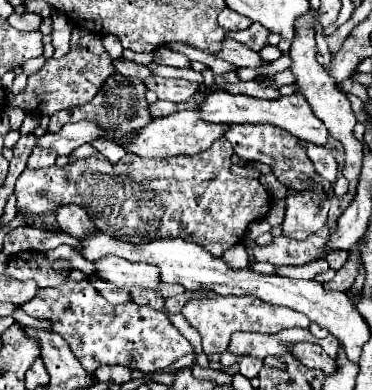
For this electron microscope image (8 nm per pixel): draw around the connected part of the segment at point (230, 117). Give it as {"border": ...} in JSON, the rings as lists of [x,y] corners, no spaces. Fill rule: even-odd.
{"border":[[[208,91],[208,95],[204,97],[204,101],[196,107],[196,111],[200,111],[200,119],[208,121],[208,123],[226,123],[226,125],[234,125],[234,123],[270,123],[276,125],[288,133],[292,133],[294,137],[320,145],[324,147],[330,133],[324,127],[324,123],[310,111],[310,105],[306,103],[306,99],[302,99],[300,93],[288,95],[288,97],[280,97],[278,101],[262,101],[262,99],[254,99],[250,95],[232,95],[226,91]]]}

